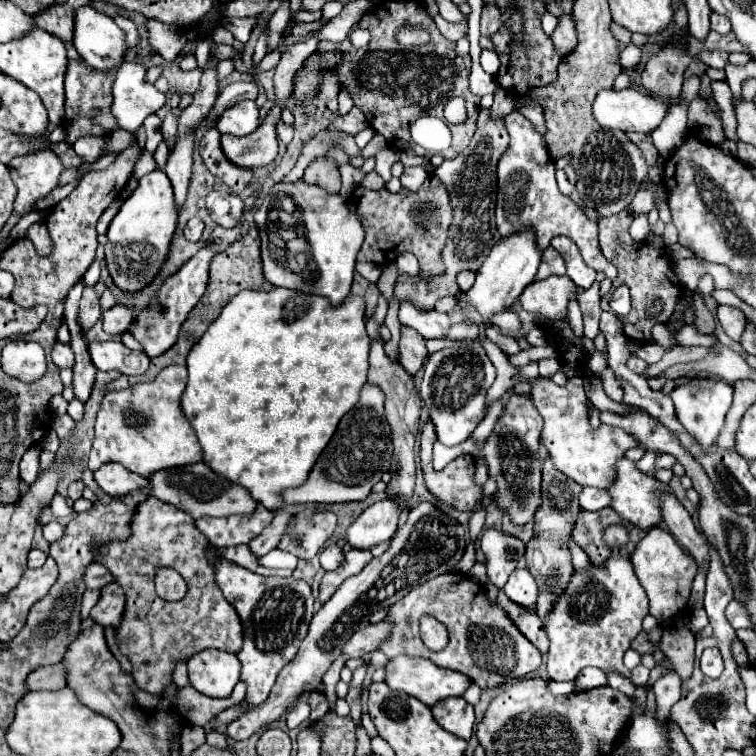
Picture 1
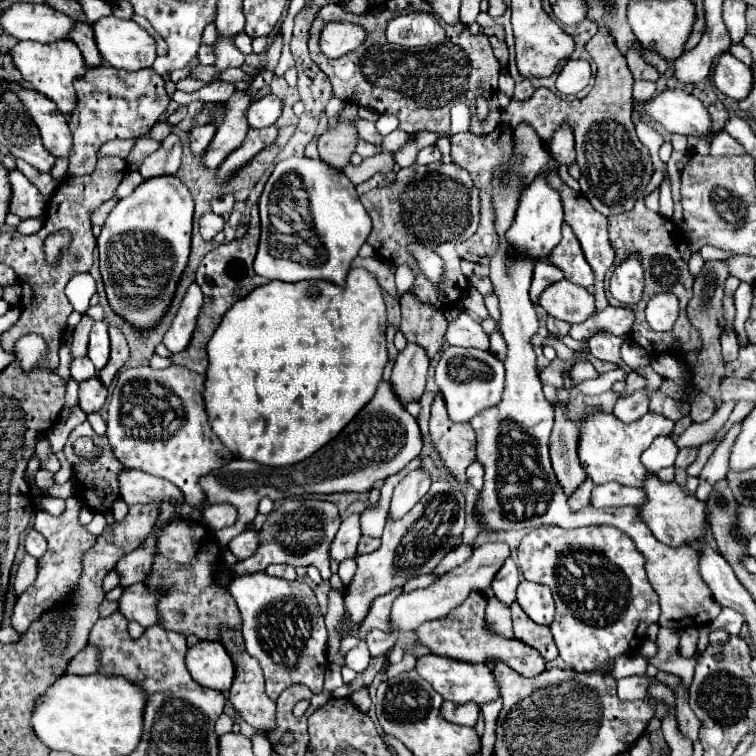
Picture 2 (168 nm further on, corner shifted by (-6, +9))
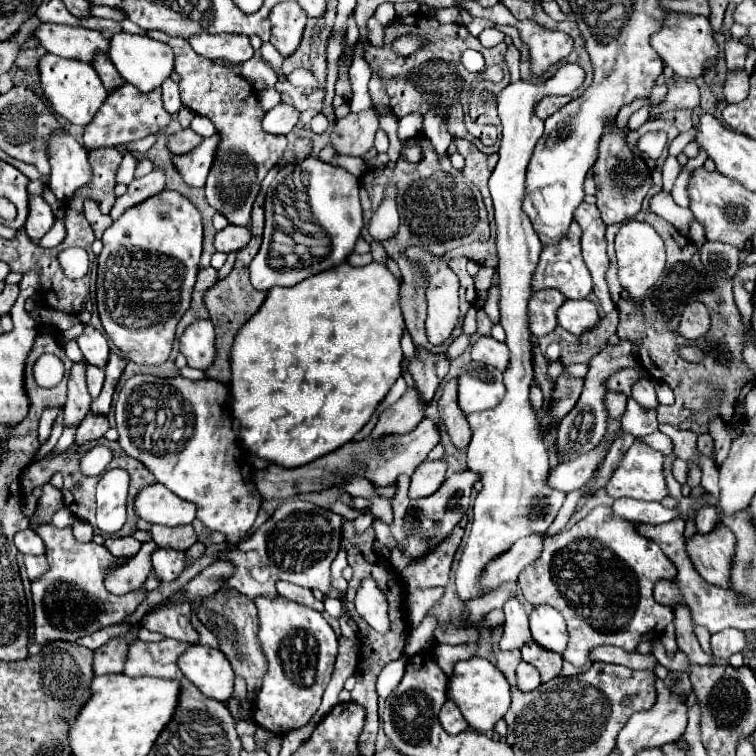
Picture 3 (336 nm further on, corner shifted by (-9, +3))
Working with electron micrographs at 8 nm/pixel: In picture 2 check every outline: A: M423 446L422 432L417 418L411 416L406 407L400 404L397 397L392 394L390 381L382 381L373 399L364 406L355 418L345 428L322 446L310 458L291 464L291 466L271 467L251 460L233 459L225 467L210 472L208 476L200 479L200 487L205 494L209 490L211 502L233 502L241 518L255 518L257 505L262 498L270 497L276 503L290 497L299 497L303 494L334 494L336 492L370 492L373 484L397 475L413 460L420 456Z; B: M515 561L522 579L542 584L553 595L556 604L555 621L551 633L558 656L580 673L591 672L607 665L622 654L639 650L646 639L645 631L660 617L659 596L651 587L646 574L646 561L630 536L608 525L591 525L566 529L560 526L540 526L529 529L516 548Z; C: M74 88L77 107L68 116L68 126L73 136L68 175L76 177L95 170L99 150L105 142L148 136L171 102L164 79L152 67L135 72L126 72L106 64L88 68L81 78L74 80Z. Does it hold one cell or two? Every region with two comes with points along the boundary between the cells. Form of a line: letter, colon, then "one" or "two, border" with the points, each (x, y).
A: one
B: one
C: one

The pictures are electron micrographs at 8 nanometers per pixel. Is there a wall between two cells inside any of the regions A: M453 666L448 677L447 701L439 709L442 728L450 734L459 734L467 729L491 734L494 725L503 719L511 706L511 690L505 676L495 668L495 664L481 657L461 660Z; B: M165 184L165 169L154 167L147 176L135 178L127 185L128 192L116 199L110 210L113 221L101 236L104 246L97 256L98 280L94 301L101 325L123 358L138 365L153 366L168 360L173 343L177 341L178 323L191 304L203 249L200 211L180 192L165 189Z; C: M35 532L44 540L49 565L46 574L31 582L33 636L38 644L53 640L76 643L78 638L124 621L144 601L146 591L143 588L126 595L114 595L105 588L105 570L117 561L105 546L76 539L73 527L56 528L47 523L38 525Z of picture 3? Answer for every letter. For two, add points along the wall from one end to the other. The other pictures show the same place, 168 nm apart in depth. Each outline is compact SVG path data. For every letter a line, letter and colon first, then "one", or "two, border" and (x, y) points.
A: two, border (447, 699), (459, 709), (469, 728)
B: two, border (164, 189), (128, 207), (113, 220)
C: one

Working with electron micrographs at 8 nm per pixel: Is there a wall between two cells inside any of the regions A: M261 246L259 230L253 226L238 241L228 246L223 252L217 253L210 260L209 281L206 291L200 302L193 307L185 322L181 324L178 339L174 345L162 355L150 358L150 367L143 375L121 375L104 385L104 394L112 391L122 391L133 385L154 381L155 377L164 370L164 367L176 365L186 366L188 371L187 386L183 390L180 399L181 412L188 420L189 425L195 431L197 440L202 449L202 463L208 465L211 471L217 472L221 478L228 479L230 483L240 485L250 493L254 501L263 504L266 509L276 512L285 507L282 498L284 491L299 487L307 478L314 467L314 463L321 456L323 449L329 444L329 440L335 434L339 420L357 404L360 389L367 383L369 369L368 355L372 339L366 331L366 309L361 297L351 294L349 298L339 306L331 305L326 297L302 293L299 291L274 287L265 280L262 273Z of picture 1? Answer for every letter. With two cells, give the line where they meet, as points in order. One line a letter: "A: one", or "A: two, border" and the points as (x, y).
A: two, border (274, 287), (262, 290), (242, 289), (220, 311), (192, 345), (185, 357), (186, 365)

